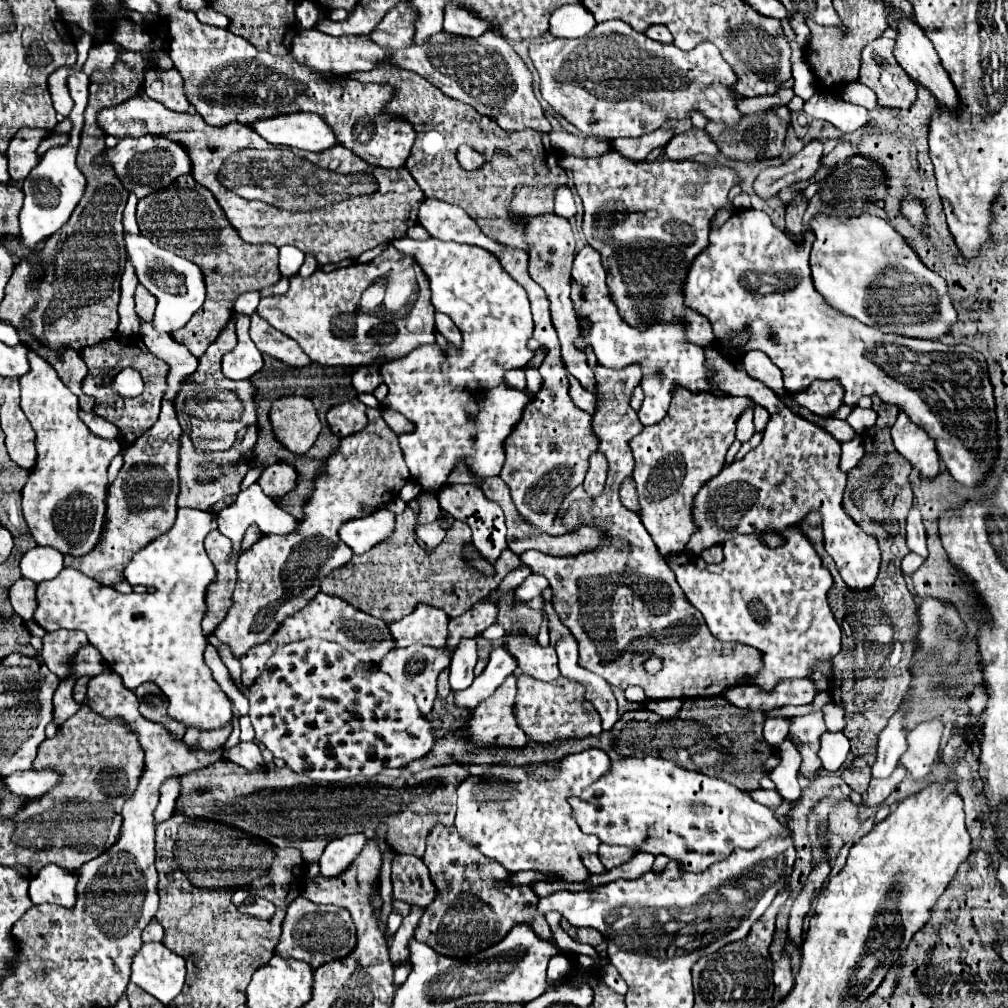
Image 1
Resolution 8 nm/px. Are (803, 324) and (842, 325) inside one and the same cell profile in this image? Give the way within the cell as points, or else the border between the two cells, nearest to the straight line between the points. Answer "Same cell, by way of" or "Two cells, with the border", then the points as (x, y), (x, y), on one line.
Same cell, by way of (823, 328)

